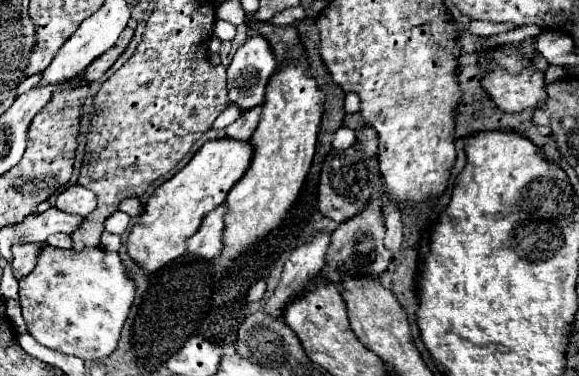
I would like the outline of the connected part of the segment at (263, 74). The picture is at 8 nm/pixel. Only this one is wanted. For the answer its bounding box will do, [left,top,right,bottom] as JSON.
[228,33,278,109]

